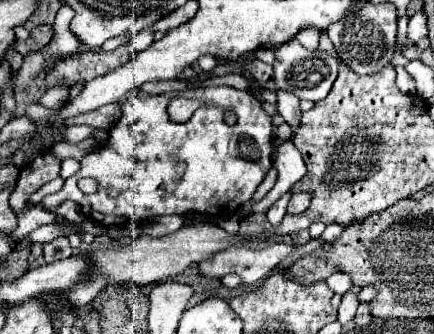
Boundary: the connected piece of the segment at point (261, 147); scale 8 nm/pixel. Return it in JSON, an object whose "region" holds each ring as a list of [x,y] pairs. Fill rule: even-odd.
{"region":[[[200,86],[158,96],[140,92],[122,106],[122,118],[110,128],[108,142],[88,152],[80,160],[80,170],[64,182],[60,192],[44,196],[40,206],[56,212],[62,202],[74,200],[80,204],[84,218],[98,220],[104,226],[188,212],[228,216],[234,214],[238,206],[252,200],[270,170],[270,144],[270,116],[250,90]],[[174,96],[200,102],[188,122],[172,122],[166,114],[166,106]],[[226,112],[236,116],[234,126],[226,124]],[[80,178],[94,178],[98,192],[82,194],[76,186]]]}

